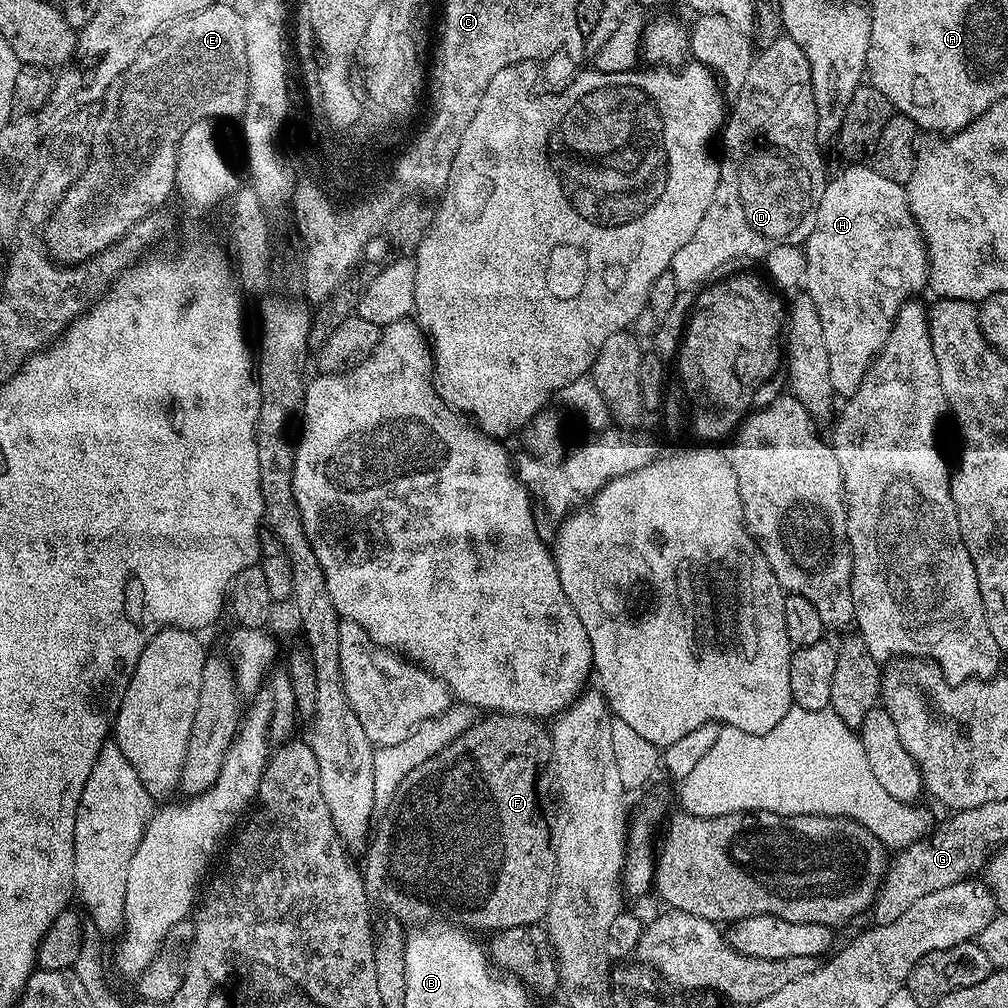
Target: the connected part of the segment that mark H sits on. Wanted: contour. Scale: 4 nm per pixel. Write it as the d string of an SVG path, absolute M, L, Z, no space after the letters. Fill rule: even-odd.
M864 162L845 168L848 169L833 175L825 186L814 230L802 248L806 258L803 287L806 295L814 298L814 306L818 306L826 355L830 357L830 386L840 398L853 396L858 386L862 386L868 367L886 342L900 307L928 288L928 247L908 208L905 185L882 178L882 174Z

